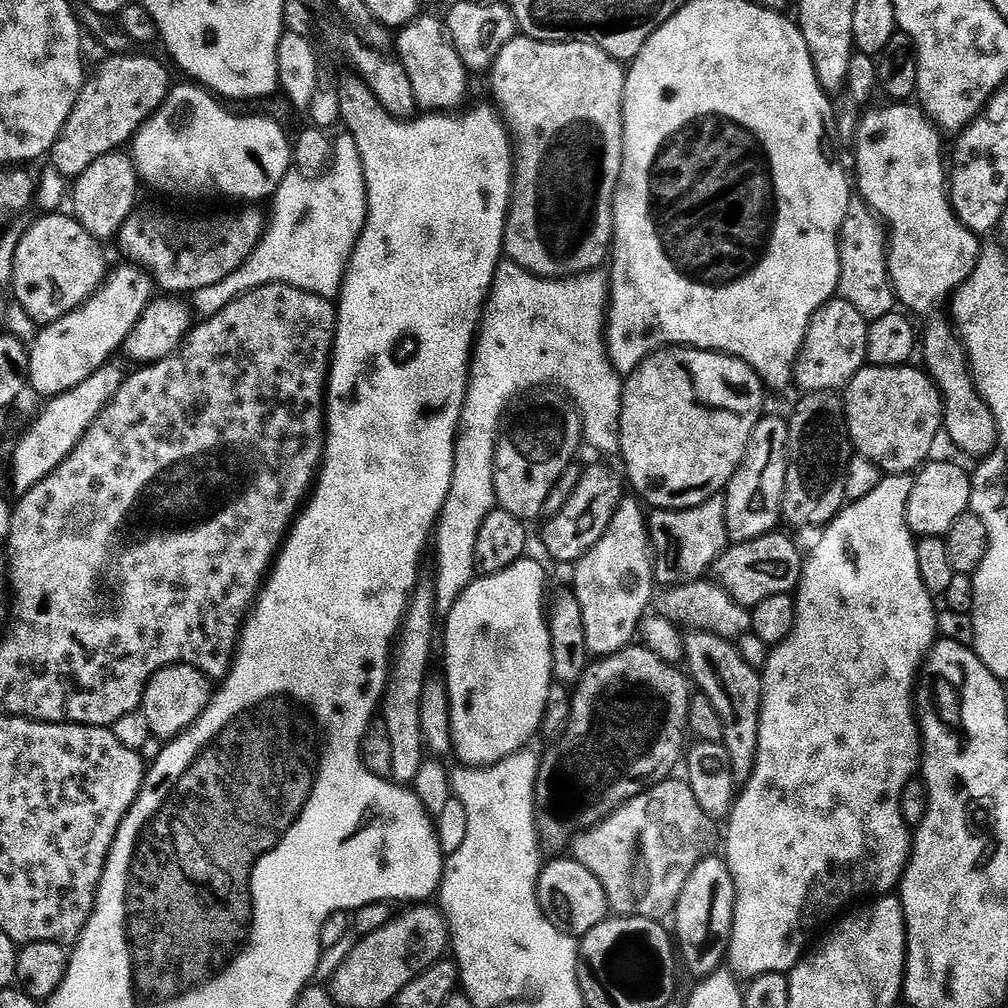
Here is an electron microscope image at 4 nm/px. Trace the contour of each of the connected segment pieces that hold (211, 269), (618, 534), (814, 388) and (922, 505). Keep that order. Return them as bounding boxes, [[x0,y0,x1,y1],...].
[[118,206,266,294],[574,498,654,658],[794,298,869,393],[906,460,972,537]]

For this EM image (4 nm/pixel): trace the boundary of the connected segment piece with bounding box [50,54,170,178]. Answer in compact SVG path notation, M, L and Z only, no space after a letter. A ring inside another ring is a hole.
M109 55L108 61L97 70L96 77L85 83L50 153L51 167L56 168L58 174L77 178L98 158L123 149L148 117L164 104L170 91L167 70L152 56L136 55Z

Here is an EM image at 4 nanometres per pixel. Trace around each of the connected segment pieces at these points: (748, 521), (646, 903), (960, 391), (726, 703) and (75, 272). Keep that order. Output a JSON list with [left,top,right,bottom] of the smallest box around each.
[[722,415,788,544],[570,778,717,921],[923,324,1000,462],[684,632,764,786],[10,215,110,326]]

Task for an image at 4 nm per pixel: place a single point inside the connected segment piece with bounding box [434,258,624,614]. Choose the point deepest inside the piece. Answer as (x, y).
(534, 332)

